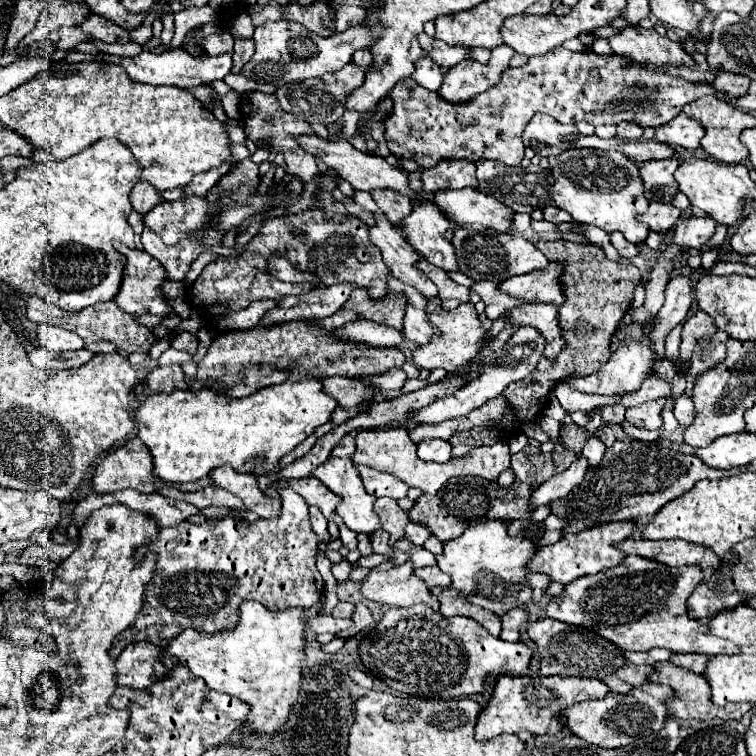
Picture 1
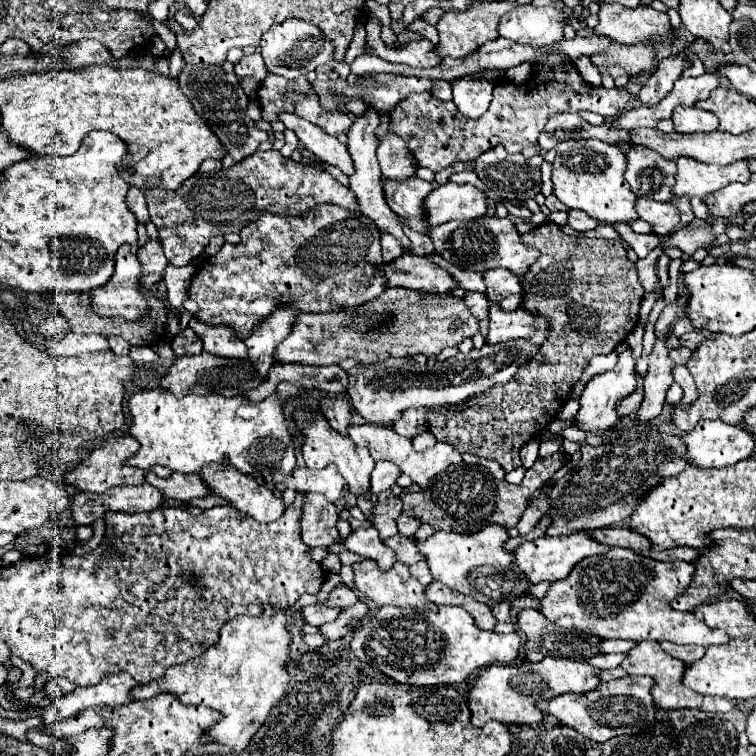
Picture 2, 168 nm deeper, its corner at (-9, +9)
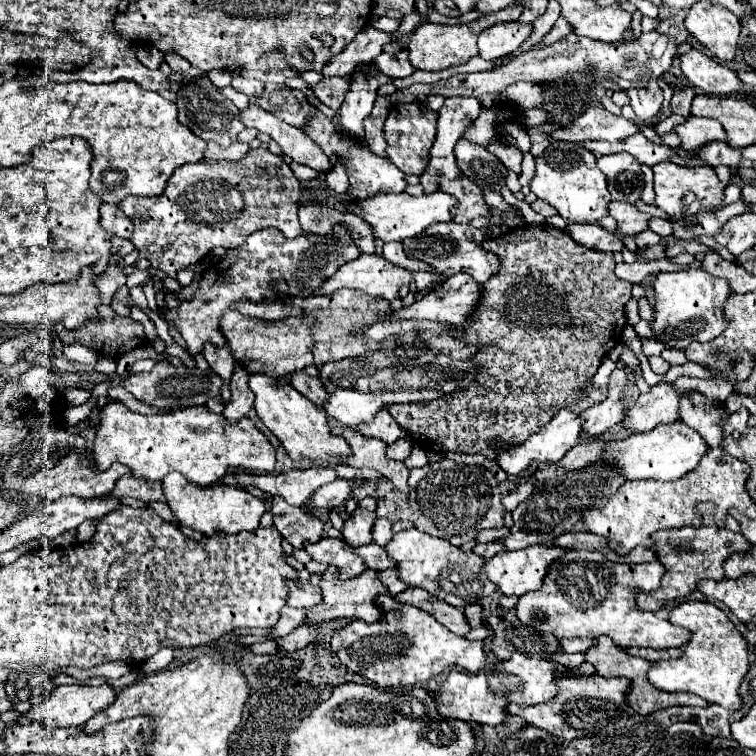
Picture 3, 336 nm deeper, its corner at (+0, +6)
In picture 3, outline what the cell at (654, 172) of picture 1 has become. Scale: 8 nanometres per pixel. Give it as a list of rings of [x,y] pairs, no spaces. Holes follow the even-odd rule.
[[[620,152],[610,156],[600,156],[596,162],[598,162],[598,168],[606,174],[612,200],[624,200],[634,204],[640,198],[644,180],[642,180],[638,160],[634,160],[626,152]]]

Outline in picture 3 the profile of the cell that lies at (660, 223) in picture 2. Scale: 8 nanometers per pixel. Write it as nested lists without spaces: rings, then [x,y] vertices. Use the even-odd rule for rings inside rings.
[[[610,202],[608,214],[616,220],[620,234],[640,234],[640,232],[648,230],[650,216],[638,212],[628,202]]]

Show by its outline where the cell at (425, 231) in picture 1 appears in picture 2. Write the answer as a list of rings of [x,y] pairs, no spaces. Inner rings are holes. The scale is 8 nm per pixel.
[[[407,179],[407,183],[385,183],[385,197],[389,207],[417,233],[429,235],[425,197],[433,191],[431,183],[421,179]]]

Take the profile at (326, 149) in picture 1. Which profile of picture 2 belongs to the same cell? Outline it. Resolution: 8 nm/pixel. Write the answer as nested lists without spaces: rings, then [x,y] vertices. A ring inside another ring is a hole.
[[[283,113],[283,115],[279,115],[279,119],[283,121],[283,125],[287,129],[295,131],[299,141],[305,143],[305,147],[311,153],[321,157],[327,165],[339,167],[345,175],[353,175],[353,159],[347,151],[347,145],[343,145],[337,137],[327,135],[321,127],[317,127],[297,115],[291,115],[291,113]]]

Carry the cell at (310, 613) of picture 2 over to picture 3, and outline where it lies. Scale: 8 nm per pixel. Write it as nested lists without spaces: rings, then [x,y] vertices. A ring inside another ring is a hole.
[[[284,606],[280,610],[280,620],[274,624],[274,628],[270,628],[268,632],[268,640],[274,640],[274,638],[280,638],[280,636],[286,636],[290,634],[294,628],[298,628],[300,624],[304,622],[304,610],[296,610],[296,608],[290,608],[290,606]]]

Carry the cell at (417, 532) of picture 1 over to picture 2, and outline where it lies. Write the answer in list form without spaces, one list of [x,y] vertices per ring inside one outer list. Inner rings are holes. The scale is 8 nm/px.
[[[405,513],[399,517],[399,533],[401,533],[401,535],[413,537],[419,527],[421,527],[421,521],[415,519],[415,517],[409,517],[409,515],[405,515]]]

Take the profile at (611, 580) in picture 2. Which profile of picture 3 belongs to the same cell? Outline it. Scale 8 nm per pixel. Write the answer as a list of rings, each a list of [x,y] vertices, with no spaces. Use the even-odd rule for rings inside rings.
[[[568,550],[548,566],[540,590],[520,596],[514,610],[524,626],[550,632],[556,638],[596,638],[606,634],[620,648],[680,648],[686,644],[690,632],[640,610],[634,600],[636,590],[656,590],[664,572],[660,562],[612,564],[598,552]]]

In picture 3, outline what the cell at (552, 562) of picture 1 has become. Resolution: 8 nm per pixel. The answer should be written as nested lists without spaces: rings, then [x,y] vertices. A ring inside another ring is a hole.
[[[552,544],[528,546],[522,550],[514,550],[514,552],[504,550],[504,552],[498,552],[496,556],[492,556],[488,562],[484,562],[482,574],[486,574],[486,578],[492,580],[504,596],[522,596],[522,594],[538,590],[538,586],[542,586],[546,566],[550,566],[550,562],[554,562],[554,558],[560,558],[564,552],[566,552],[564,548],[558,548]]]

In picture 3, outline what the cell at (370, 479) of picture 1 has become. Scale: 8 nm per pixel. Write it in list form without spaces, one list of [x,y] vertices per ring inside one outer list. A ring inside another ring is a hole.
[[[336,478],[334,482],[322,486],[310,496],[310,500],[306,502],[306,510],[312,510],[312,508],[326,508],[326,510],[338,508],[340,510],[344,502],[350,498],[350,494],[352,494],[352,480]]]

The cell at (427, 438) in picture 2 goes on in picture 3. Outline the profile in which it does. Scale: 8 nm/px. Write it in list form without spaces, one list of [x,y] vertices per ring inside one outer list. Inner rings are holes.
[[[400,438],[398,442],[386,446],[386,456],[392,460],[406,460],[410,456],[412,446],[414,446],[414,442],[410,438]]]

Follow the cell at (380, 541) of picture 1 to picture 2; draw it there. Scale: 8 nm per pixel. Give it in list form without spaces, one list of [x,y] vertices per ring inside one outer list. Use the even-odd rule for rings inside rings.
[[[373,526],[366,529],[359,527],[357,531],[353,531],[353,533],[343,541],[343,545],[345,545],[349,551],[357,553],[357,555],[363,555],[364,558],[379,561],[379,569],[381,569],[381,571],[387,571],[387,569],[391,569],[396,562],[395,552],[383,545],[383,541],[379,539],[377,533],[379,533],[379,531]]]

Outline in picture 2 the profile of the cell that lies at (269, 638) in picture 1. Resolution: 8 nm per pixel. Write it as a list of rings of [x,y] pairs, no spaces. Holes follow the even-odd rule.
[[[263,605],[259,617],[235,617],[225,623],[219,631],[219,641],[209,645],[201,655],[169,667],[163,677],[153,679],[151,683],[137,685],[133,699],[149,699],[163,691],[171,691],[185,705],[207,705],[217,709],[223,713],[223,719],[215,729],[207,729],[207,735],[211,735],[215,743],[229,745],[241,753],[267,721],[271,709],[287,693],[289,673],[285,665],[289,659],[289,643],[287,613]]]

